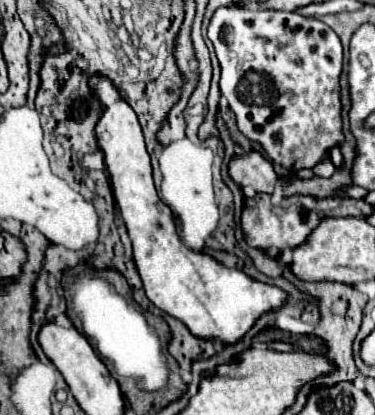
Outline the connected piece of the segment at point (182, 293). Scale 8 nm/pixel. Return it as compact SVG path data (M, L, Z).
M99 72L91 74L89 88L101 104L101 118L97 120L95 134L111 172L113 194L131 238L133 260L143 280L147 298L157 308L187 324L195 336L221 338L225 344L237 342L263 312L283 304L285 292L275 286L255 282L241 270L231 270L211 256L189 250L181 242L171 208L161 202L155 192L151 160L145 150L137 114L107 76Z

